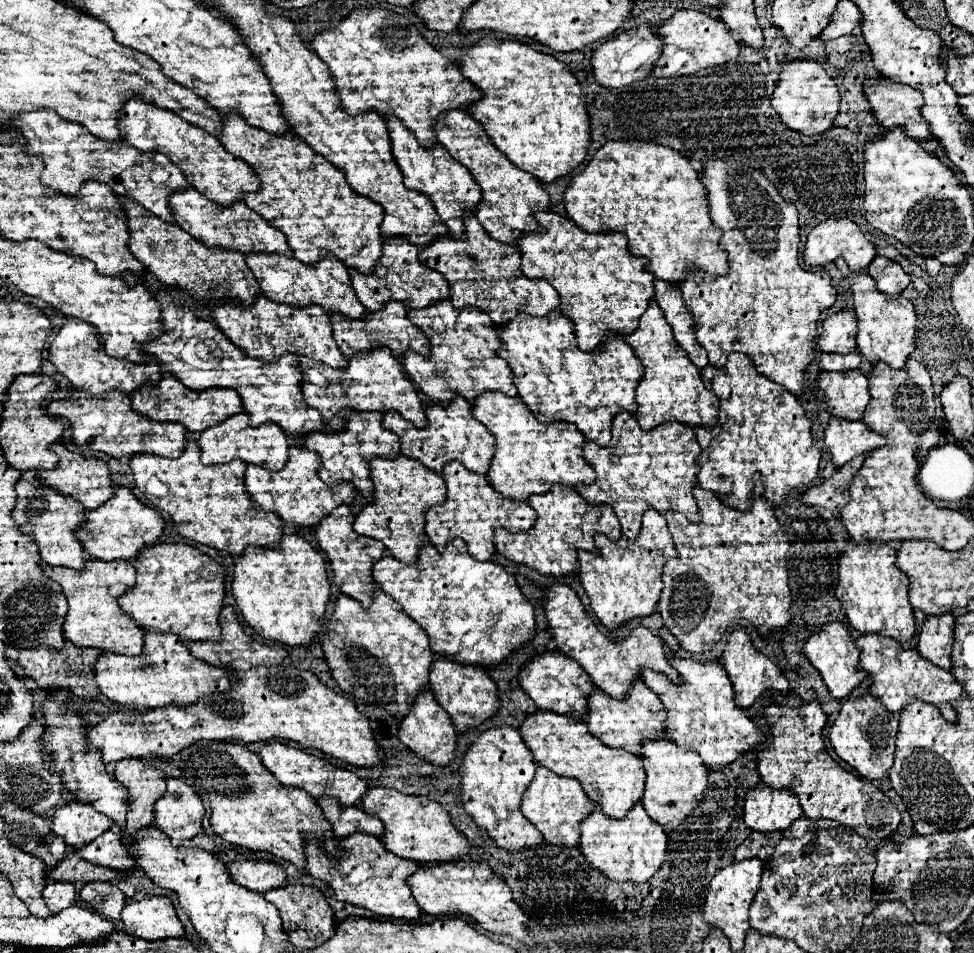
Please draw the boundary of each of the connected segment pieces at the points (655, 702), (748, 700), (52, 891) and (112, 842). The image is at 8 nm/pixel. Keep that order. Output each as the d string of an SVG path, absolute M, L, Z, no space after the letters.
M639 678L631 684L629 692L621 698L609 698L607 692L593 688L587 698L587 714L585 714L587 728L593 736L597 736L603 744L613 748L625 748L631 754L641 754L641 742L645 738L663 738L665 732L665 710L657 694L653 694L645 682Z
M735 628L731 634L729 634L729 640L725 644L725 650L723 650L723 666L733 682L733 688L735 688L735 698L737 698L737 704L747 708L751 706L759 696L761 692L773 688L773 690L781 690L783 694L787 694L789 690L789 682L787 678L781 674L781 670L765 656L761 654L755 646L753 646L753 640L749 636L749 632L745 628Z
M49 880L45 890L43 890L43 900L45 900L47 908L53 914L57 914L57 912L69 908L71 904L75 904L77 890L71 882L53 882L53 880Z
M117 826L105 830L97 840L89 842L85 848L75 848L75 854L81 854L83 860L107 868L117 868L117 870L127 870L133 868L135 862L127 856L125 846L121 844L121 832Z

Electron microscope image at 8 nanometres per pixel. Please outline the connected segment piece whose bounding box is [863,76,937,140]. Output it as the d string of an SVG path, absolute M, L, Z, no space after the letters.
M881 76L877 80L867 80L863 90L879 124L889 130L903 126L907 134L917 140L937 140L929 128L929 122L921 116L921 102L925 98L915 88L889 82Z

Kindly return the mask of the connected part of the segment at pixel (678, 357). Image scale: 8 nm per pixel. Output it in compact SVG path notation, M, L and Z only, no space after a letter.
M649 302L647 312L641 316L637 330L625 334L623 340L633 348L643 364L643 378L637 384L637 422L645 430L655 428L667 420L679 420L689 426L713 426L717 422L719 400L709 392L701 380L699 368L685 356L685 350L675 342L673 328L665 320L659 304Z

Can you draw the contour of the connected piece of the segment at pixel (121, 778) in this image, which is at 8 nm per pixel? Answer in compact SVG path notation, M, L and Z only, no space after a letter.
M129 758L115 764L115 778L129 792L123 844L131 846L135 844L133 836L139 830L153 826L153 804L161 794L165 794L165 776L151 766L145 766L139 758Z

